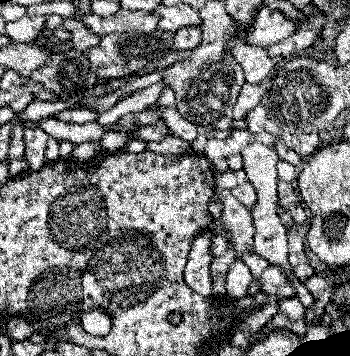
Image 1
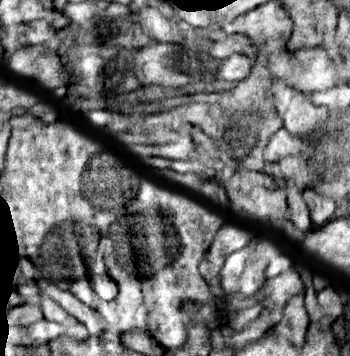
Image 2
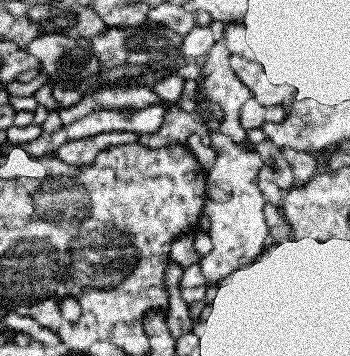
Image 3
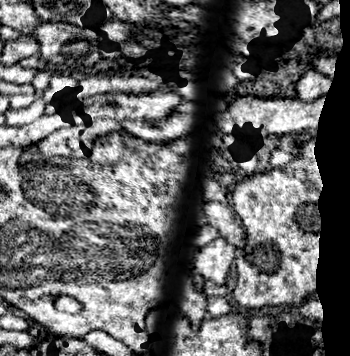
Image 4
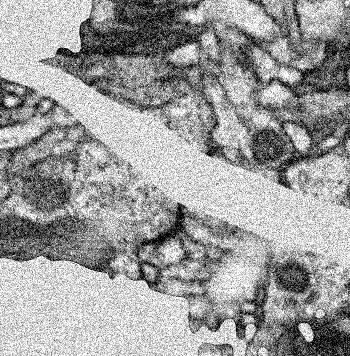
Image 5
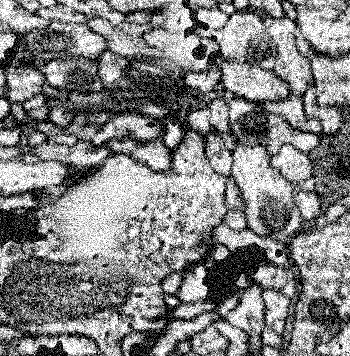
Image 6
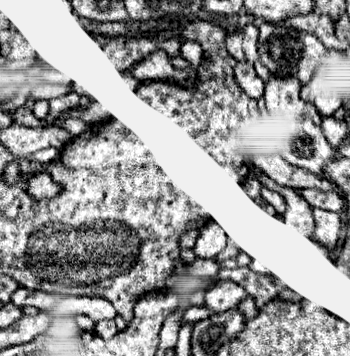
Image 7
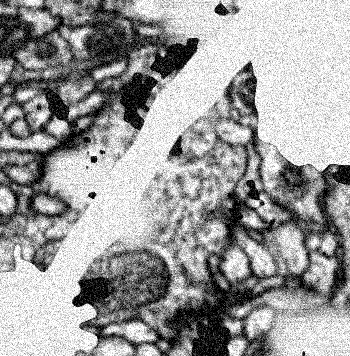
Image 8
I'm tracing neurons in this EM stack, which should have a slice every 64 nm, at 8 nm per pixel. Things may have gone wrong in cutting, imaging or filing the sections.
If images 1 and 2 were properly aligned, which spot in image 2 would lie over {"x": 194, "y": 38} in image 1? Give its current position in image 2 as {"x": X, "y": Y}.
{"x": 246, "y": 69}

